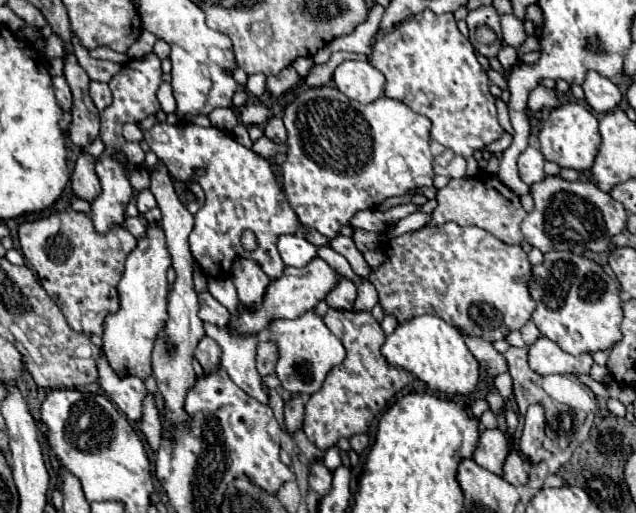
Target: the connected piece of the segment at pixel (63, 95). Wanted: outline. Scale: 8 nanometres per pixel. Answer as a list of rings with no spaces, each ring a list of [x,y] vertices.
[[[54,77],[52,85],[54,85],[54,91],[56,91],[56,99],[58,99],[60,109],[62,111],[70,111],[70,107],[72,107],[72,95],[70,95],[70,87],[68,87],[66,79],[64,77]]]

